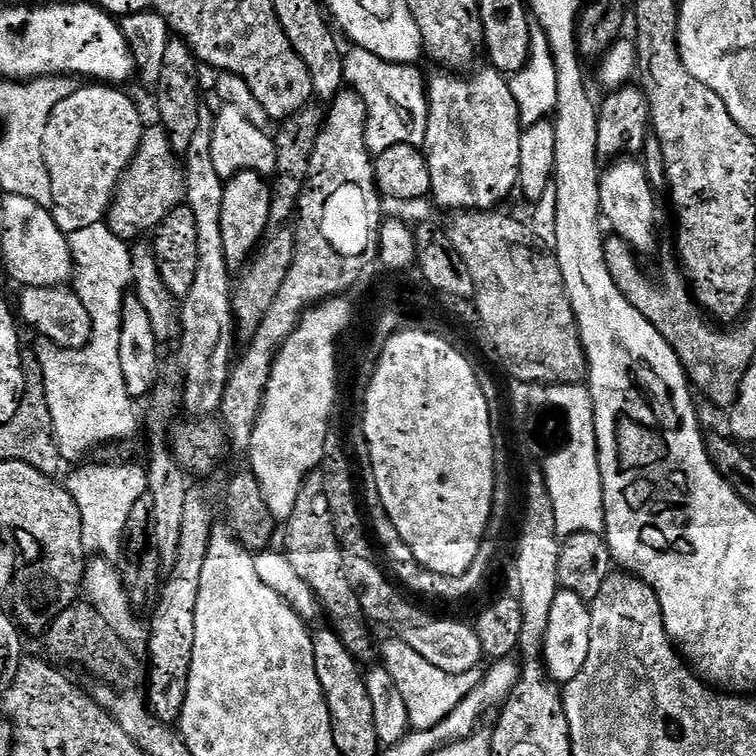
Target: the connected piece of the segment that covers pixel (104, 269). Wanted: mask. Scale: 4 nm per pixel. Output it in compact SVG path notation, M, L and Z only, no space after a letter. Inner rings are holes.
M101 222L95 224L94 226L86 226L82 230L71 233L70 244L74 249L74 260L77 265L79 265L78 272L81 272L84 277L80 280L80 285L78 285L79 291L81 293L87 294L87 292L92 292L89 296L86 296L86 303L88 306L88 313L92 318L93 324L93 336L92 341L89 342L84 348L78 348L77 351L80 356L56 356L56 360L52 360L52 364L48 364L48 351L52 348L46 348L42 342L35 345L35 350L38 354L38 358L41 359L42 369L45 370L45 388L46 388L46 398L49 402L49 411L53 415L54 430L56 431L56 440L60 444L61 454L64 455L66 459L70 462L75 461L75 456L84 456L87 454L91 448L96 448L99 444L112 444L115 440L128 440L136 432L136 408L134 399L131 394L127 392L127 380L124 377L122 358L123 354L120 352L120 343L122 342L124 333L124 324L126 319L126 312L120 309L120 303L124 300L124 291L129 290L130 285L133 283L132 278L132 250L131 247L125 241L119 240L108 228L107 223Z

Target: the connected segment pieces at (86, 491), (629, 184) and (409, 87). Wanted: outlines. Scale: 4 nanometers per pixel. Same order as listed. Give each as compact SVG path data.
M88 464L67 477L66 487L68 493L80 511L80 521L84 523L84 535L101 548L103 555L108 558L115 557L115 552L122 548L128 530L128 519L132 516L140 499L128 496L122 484L148 484L148 473L143 467L132 464L129 468L115 468L112 464Z
M634 158L615 161L603 173L600 182L601 208L605 221L614 228L613 233L629 243L641 255L656 246L656 200L645 168Z
M353 47L347 53L344 62L344 74L349 81L354 83L354 90L364 100L368 110L368 151L373 154L385 152L390 146L399 144L423 145L429 139L432 127L432 109L426 87L426 76L419 72L419 67L411 64L395 64L386 62L365 48Z

